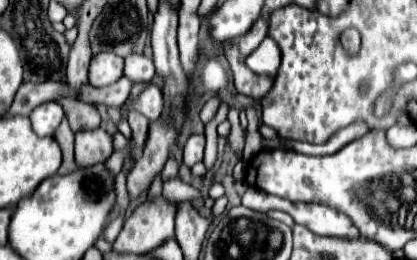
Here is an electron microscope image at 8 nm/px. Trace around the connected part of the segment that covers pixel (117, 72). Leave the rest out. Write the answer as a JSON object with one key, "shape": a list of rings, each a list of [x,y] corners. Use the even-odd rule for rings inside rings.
{"shape":[[[98,53],[90,61],[88,81],[94,87],[110,85],[112,81],[118,81],[122,77],[122,67],[124,67],[122,57],[116,57],[114,53]]]}

